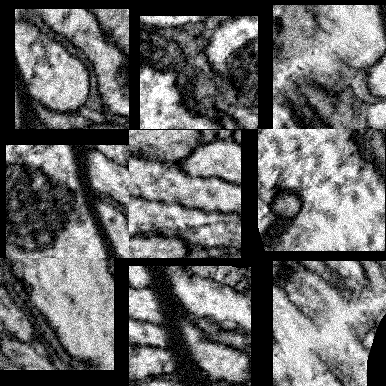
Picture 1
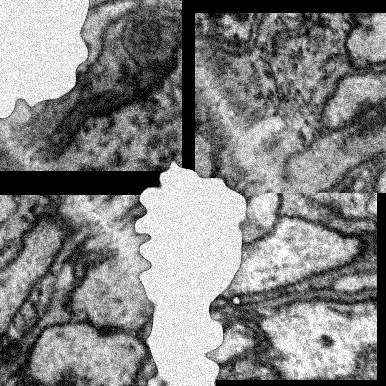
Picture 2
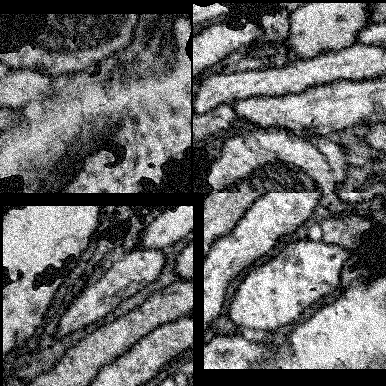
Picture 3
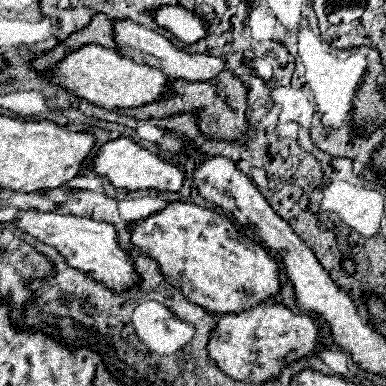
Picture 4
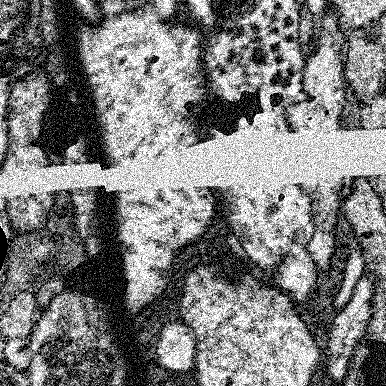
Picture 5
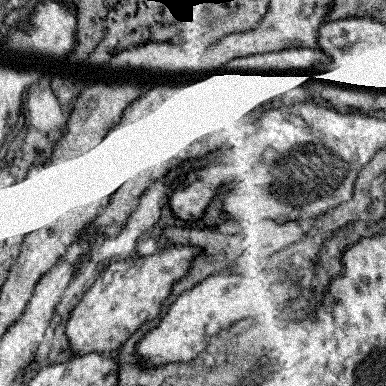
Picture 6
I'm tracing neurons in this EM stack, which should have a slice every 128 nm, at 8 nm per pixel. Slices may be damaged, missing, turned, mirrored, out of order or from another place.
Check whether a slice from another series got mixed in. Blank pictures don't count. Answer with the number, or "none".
5

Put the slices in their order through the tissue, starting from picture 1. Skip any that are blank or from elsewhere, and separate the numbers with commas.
1, 3, 6, 2, 4

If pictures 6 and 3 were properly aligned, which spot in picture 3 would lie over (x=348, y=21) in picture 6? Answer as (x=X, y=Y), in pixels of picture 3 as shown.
(x=354, y=32)

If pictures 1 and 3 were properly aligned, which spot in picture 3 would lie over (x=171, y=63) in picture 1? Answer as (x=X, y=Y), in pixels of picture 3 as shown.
(x=364, y=192)

